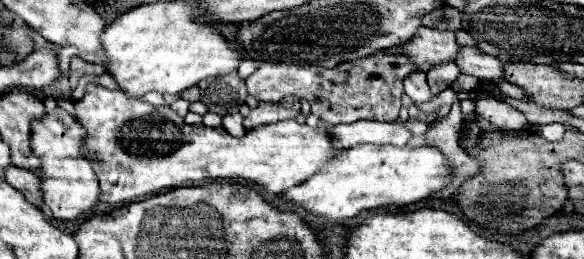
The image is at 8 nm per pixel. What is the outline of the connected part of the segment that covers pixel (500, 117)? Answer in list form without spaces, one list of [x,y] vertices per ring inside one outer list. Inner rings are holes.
[[[478,97],[474,99],[474,111],[488,119],[494,127],[506,129],[506,131],[520,131],[528,127],[528,121],[522,111],[514,109],[512,105],[494,99],[494,97]]]

